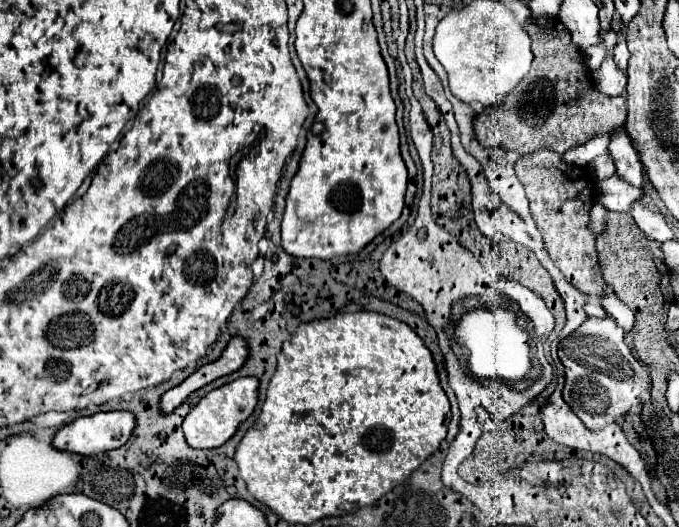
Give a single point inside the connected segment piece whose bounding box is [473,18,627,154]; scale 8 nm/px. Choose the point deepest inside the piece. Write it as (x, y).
(543, 110)

